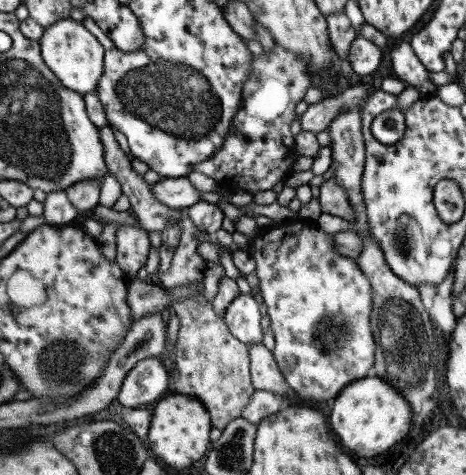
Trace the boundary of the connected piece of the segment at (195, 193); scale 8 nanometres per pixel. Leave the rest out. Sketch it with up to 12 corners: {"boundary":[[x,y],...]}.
{"boundary":[[185,177],[152,184],[153,198],[167,208],[185,210],[200,192]]}

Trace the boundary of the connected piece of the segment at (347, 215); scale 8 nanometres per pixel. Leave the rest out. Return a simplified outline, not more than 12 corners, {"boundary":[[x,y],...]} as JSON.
{"boundary":[[331,177],[320,184],[323,213],[354,218],[345,189]]}

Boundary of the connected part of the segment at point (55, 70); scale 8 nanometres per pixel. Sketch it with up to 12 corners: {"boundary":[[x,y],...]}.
{"boundary":[[57,20],[40,55],[77,94],[96,90],[103,47],[80,22]]}

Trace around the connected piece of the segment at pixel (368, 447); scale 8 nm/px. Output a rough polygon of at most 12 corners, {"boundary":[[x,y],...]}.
{"boundary":[[377,377],[347,384],[329,426],[369,458],[411,428],[411,408]]}

